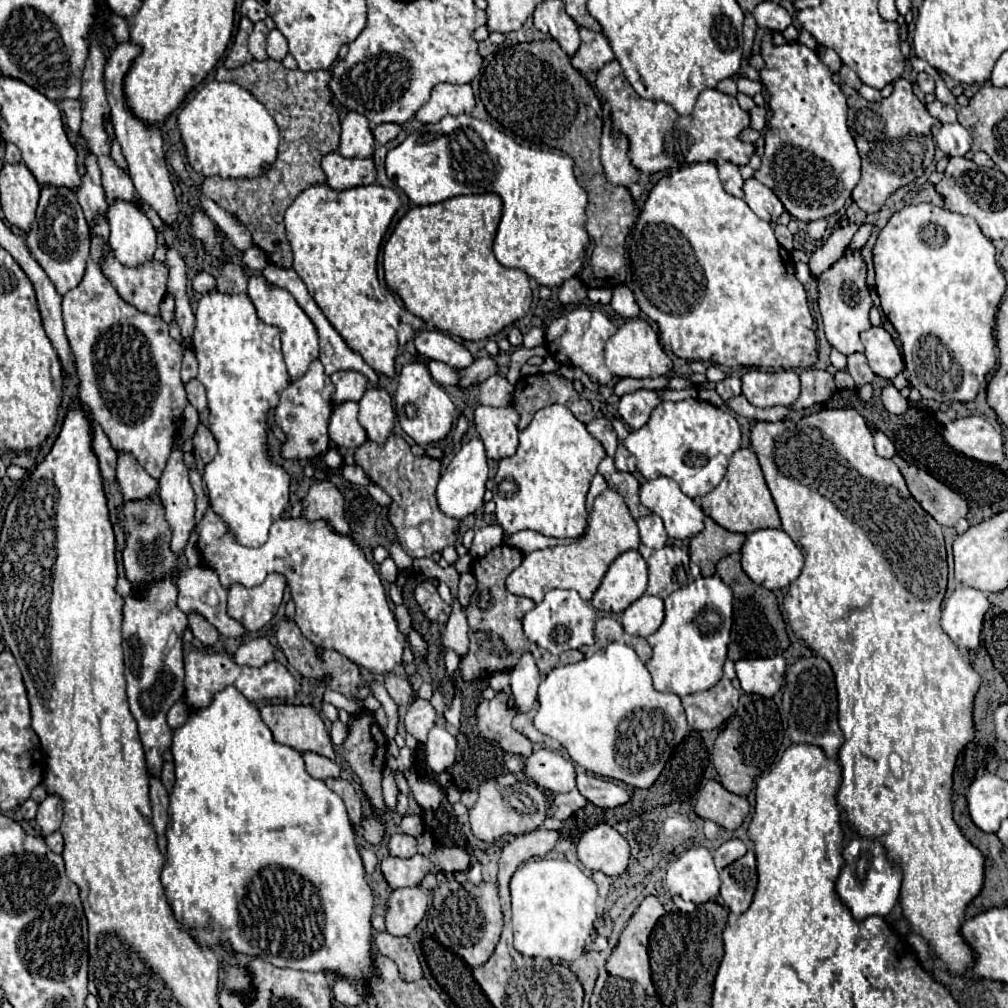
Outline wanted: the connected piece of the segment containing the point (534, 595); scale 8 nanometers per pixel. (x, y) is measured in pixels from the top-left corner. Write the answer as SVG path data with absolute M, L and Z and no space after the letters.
M607 488L595 498L587 534L577 544L543 548L543 550L525 554L521 566L509 574L507 590L515 596L525 596L525 598L531 598L533 602L541 602L547 590L569 588L569 590L577 590L583 600L591 600L609 564L619 554L637 546L639 546L639 530L635 520L625 508L625 502L621 500L621 496L611 488Z

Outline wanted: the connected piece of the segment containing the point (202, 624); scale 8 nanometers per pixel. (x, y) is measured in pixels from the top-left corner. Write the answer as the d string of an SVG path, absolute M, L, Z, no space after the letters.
M199 614L189 616L189 626L191 626L195 638L199 638L205 646L213 646L219 640L219 632L207 620L203 620Z

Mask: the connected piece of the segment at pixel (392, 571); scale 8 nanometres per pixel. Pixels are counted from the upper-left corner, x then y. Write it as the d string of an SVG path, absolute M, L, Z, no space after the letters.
M387 558L383 564L381 564L381 576L387 580L387 582L395 582L397 578L397 566L391 558Z

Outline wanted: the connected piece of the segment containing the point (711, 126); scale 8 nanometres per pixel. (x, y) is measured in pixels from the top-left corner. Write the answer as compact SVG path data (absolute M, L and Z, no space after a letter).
M617 60L605 64L597 74L597 88L603 98L611 104L611 116L615 128L629 138L629 160L631 164L653 174L659 170L693 164L693 162L717 162L727 160L737 166L747 166L755 154L755 144L743 142L741 132L749 128L749 112L741 110L737 100L717 90L703 90L691 116L679 116L673 106L665 102L653 102L641 98L627 82L623 68Z

